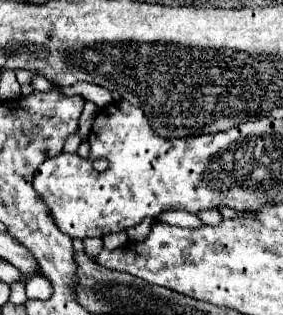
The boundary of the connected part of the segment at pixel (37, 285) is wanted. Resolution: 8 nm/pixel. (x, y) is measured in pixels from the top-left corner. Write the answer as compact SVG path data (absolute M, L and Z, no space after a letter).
M35 275L35 277L29 277L27 281L27 297L29 299L49 299L53 293L51 289L51 281L43 275Z

